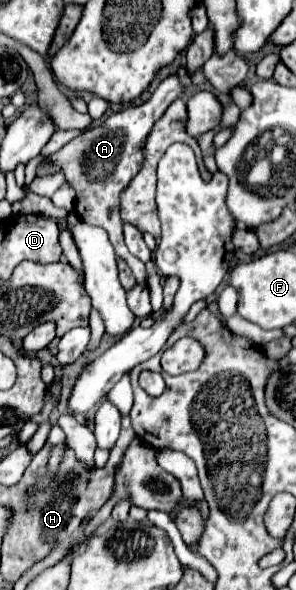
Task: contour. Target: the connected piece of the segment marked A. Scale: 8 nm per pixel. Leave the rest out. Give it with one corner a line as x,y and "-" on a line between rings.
177,73
169,75
165,81
159,83
159,87
155,89
149,101
113,113
109,119
105,119
105,123
87,129
83,135
75,137
63,149
59,149
49,157
49,161
55,161
61,167
61,171
67,177
67,183
77,189
85,207
81,219
89,225
99,225
109,233
109,241
113,243
117,257
131,267
139,285
145,283
145,265
143,261
133,257
123,243
119,201
123,189
127,189
127,185
131,183
131,177
135,177
135,173
139,173
139,169
143,167
143,145
147,135
151,133
151,127
165,113
165,109
183,93
185,93
185,85
181,83
181,77

